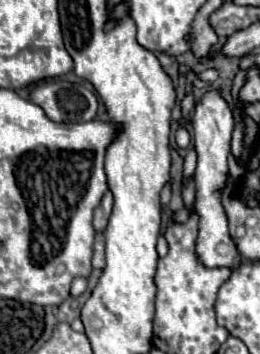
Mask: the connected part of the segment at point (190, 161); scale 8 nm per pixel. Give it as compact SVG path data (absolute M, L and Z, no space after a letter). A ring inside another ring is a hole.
M190 147L184 157L184 177L188 179L190 175L194 175L194 169L196 169L196 149Z

